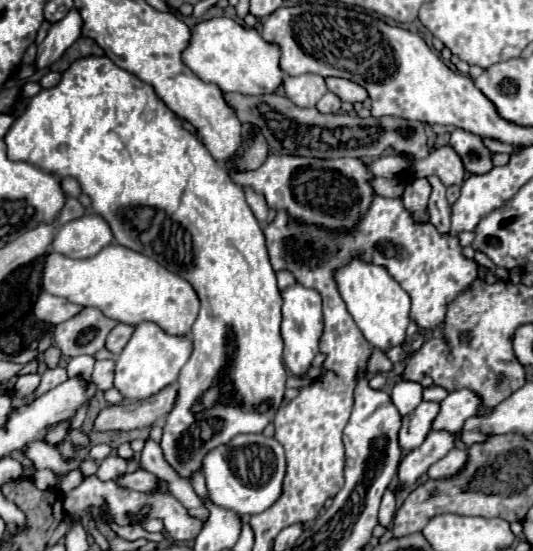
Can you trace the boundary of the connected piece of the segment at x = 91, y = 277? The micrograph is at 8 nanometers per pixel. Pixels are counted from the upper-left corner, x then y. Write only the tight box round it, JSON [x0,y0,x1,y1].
[42,244,200,337]

